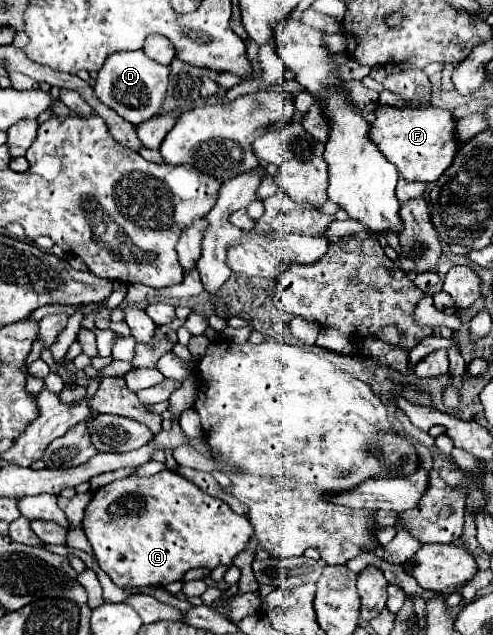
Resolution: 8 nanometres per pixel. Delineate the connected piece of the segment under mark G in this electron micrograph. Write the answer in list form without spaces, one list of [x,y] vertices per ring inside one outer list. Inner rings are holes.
[[[163,470],[155,476],[127,476],[99,488],[85,508],[83,532],[93,546],[99,566],[117,586],[167,586],[183,580],[191,568],[215,570],[217,566],[231,566],[235,556],[247,548],[253,536],[253,526],[245,516],[235,514],[221,498],[213,498],[199,490],[183,476]]]

